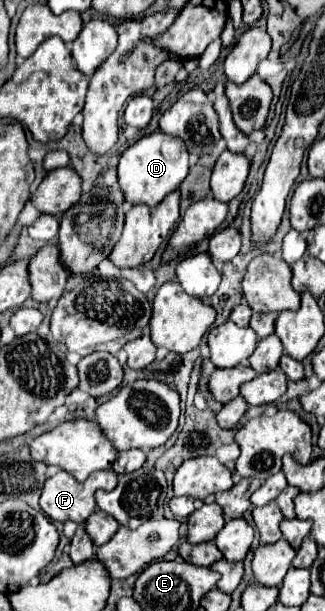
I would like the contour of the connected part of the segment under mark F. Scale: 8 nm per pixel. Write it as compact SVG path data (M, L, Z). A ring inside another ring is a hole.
M111 469L95 471L91 473L83 483L77 483L67 471L59 471L57 475L49 477L45 481L39 505L41 509L49 515L51 521L75 521L75 523L85 523L87 517L95 511L95 491L97 489L115 489L117 485L117 475Z

